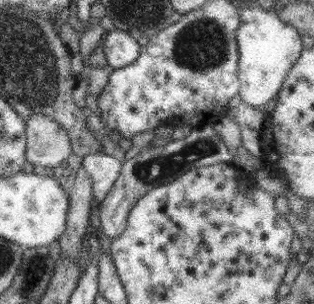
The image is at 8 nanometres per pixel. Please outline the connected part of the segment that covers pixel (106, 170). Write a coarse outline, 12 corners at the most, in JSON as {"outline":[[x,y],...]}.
{"outline":[[103,152],[83,157],[94,198],[103,202],[119,178],[121,160]]}

